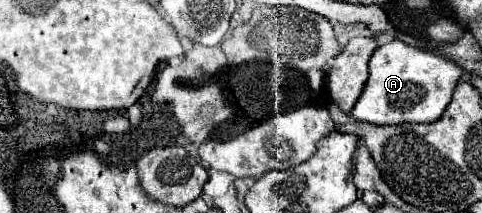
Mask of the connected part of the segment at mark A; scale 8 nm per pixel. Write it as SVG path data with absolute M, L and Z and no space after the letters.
M390 41L378 47L370 59L370 77L364 85L352 117L372 125L400 125L400 123L432 123L438 121L452 99L452 91L462 75L456 63L432 55L428 49L418 49L402 41Z

